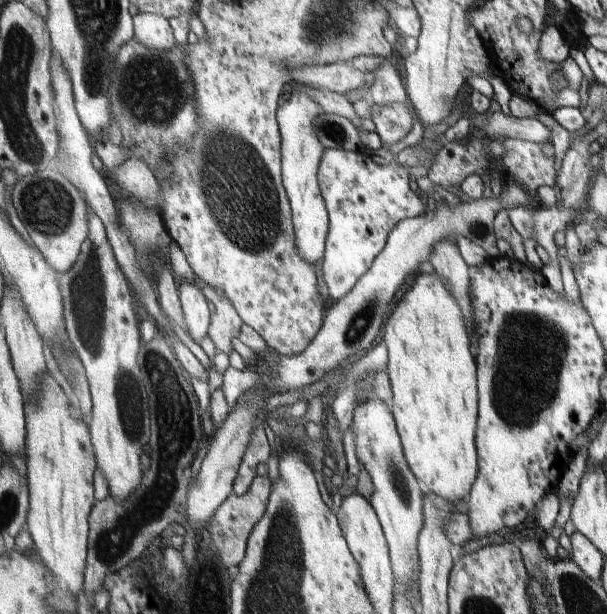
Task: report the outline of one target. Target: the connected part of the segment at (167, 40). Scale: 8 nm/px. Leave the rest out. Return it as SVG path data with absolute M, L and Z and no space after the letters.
M138 13L134 16L134 38L146 48L171 51L176 48L172 27L166 17L156 13Z

